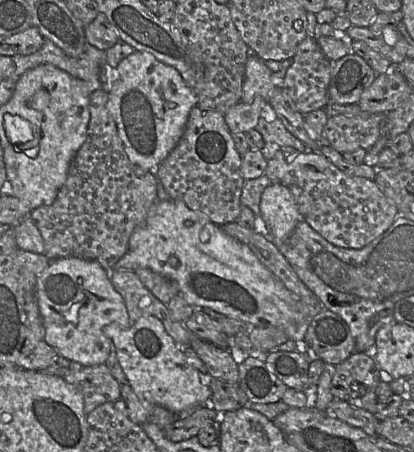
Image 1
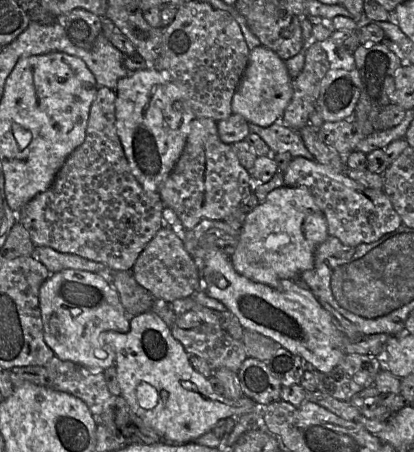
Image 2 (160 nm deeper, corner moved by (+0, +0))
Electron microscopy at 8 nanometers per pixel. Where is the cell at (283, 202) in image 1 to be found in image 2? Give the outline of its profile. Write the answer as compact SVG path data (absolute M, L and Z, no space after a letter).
M282 186L270 191L265 200L245 216L238 245L230 259L240 275L277 286L279 280L296 280L302 272L312 269L315 249L328 236L326 218L308 188Z

